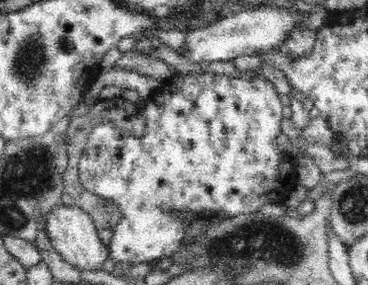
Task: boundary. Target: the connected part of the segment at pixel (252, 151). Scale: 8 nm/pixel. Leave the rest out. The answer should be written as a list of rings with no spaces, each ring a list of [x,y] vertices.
[[[211,72],[201,74],[181,75],[169,84],[162,86],[157,93],[151,95],[145,103],[147,128],[143,137],[134,138],[130,134],[122,134],[120,130],[111,123],[103,123],[95,126],[88,135],[87,143],[78,163],[78,176],[82,186],[99,197],[109,199],[118,204],[122,211],[122,220],[111,230],[112,235],[107,246],[109,258],[117,264],[127,264],[132,267],[141,263],[153,263],[163,258],[169,258],[179,247],[181,239],[185,237],[190,223],[175,218],[175,214],[169,214],[167,209],[188,209],[195,217],[210,218],[218,216],[221,218],[235,217],[239,213],[255,213],[260,211],[265,203],[283,204],[289,191],[293,189],[295,182],[295,170],[288,168],[286,156],[281,154],[277,146],[277,135],[281,131],[281,117],[286,109],[286,100],[278,93],[272,81],[266,77],[258,76],[252,80],[229,78],[227,75],[214,75]]]

